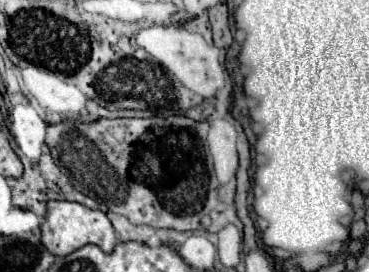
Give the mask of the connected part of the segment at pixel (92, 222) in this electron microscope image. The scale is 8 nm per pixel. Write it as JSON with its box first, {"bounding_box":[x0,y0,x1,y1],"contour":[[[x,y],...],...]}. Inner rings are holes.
{"bounding_box":[41,200,117,256],"contour":[[[53,200],[47,206],[47,220],[41,226],[41,242],[43,246],[55,254],[55,256],[67,256],[79,248],[83,248],[85,244],[95,244],[99,246],[103,252],[111,254],[113,248],[117,246],[117,234],[109,222],[109,218],[99,212],[99,210],[91,210],[83,204],[77,202],[67,202],[67,200]]]}

